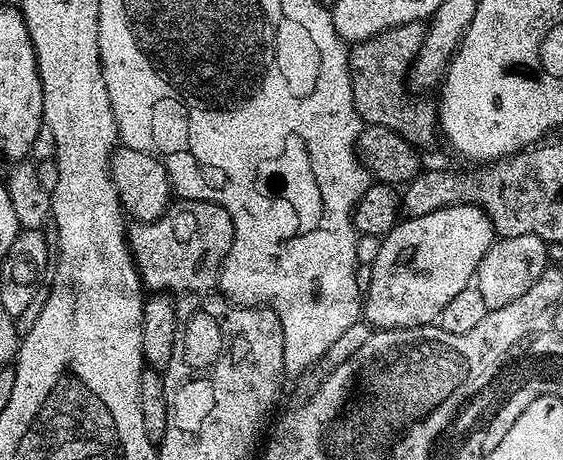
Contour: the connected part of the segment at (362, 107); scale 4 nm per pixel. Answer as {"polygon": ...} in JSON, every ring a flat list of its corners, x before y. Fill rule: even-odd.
{"polygon":[[408,23,387,29,361,43,352,44,349,51,349,76,353,82,353,100,362,124,386,127,399,133,418,149,439,143,438,104,405,103,407,76,423,45,426,28,421,23]]}

